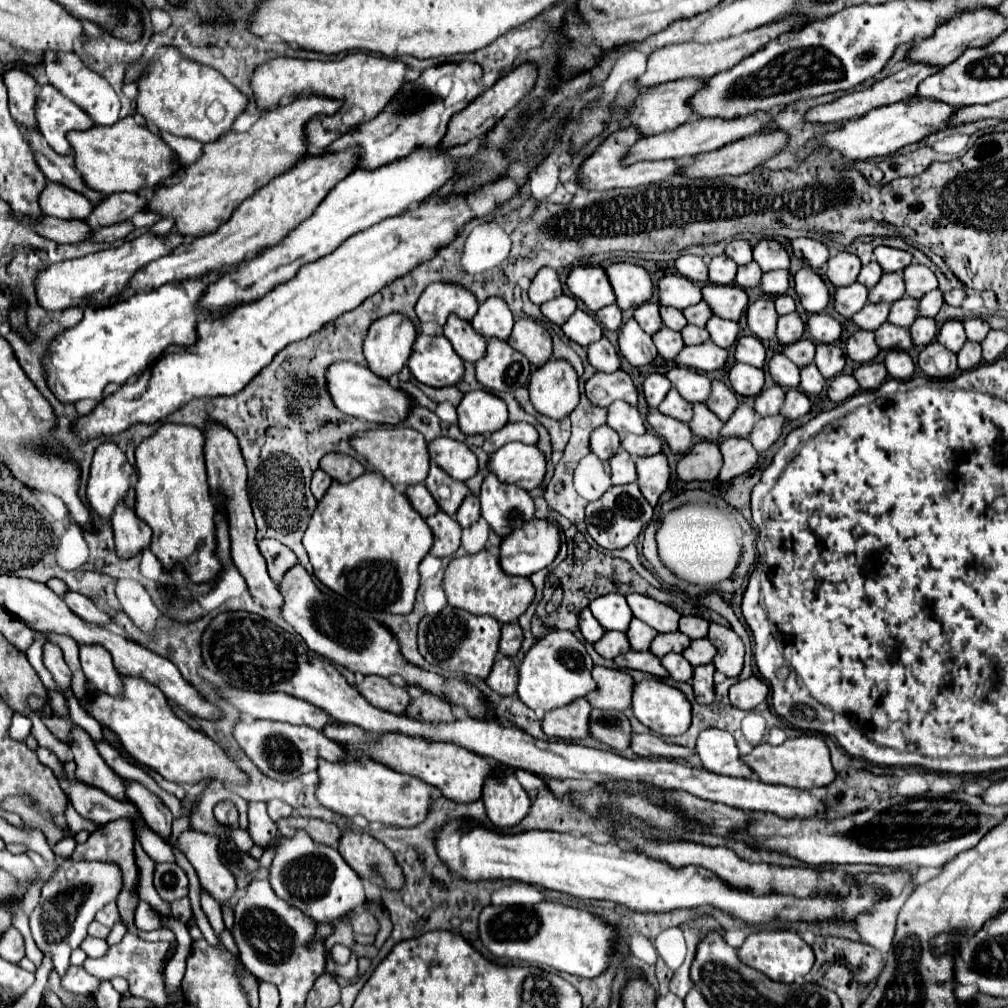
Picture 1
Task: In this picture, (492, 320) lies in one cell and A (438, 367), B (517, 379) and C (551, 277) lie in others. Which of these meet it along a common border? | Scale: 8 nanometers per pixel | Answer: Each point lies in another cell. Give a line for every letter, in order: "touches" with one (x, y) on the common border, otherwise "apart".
A: apart
B: touches (498, 339)
C: apart

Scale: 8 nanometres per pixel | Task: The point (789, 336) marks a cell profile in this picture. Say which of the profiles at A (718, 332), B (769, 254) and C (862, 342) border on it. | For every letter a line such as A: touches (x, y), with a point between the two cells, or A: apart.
A: apart
B: apart
C: apart

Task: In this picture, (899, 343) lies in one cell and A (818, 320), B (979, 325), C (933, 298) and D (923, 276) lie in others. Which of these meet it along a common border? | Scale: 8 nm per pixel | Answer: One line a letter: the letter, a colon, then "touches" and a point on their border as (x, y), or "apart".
A: apart
B: apart
C: apart
D: apart

